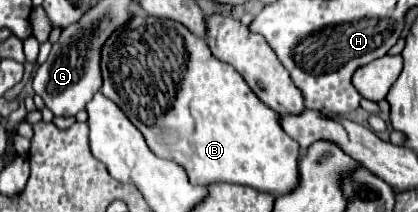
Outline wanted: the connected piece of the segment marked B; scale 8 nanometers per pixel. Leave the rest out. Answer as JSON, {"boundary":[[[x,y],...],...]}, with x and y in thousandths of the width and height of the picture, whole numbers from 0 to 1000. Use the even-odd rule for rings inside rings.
{"boundary":[[[316,75],[316,94],[278,142],[244,226],[244,368],[244,434],[254,434],[340,623],[354,698],[373,736],[431,774],[459,868],[488,887],[526,858],[584,868],[656,925],[689,915],[713,877],[718,689],[675,613],[670,538],[622,481],[584,368],[550,302],[517,283],[498,208],[450,151],[431,104],[368,75]]]}

